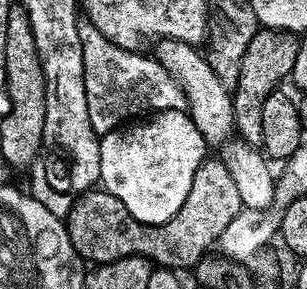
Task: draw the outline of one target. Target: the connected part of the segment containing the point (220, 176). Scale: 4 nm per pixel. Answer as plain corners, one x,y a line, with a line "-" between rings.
216,158
205,159
204,163
200,165
198,174
194,174
190,194
186,194
186,202
182,202
182,210
178,210
178,214
174,214
174,218
170,218
164,224
138,223
135,218
129,216
128,211
122,206
122,202
118,202
118,198
114,198
110,193
103,190
89,190
77,195
74,200
74,216
84,220
88,216
88,212
92,212
93,222
101,224
105,234
112,239
108,244
109,250
112,251
109,253
120,254
127,250
129,253
144,256
147,260
151,260
153,265
173,270
181,270
180,268
195,269
196,263
203,256
209,255
211,248
208,247
219,241
226,226
229,226
234,216
238,215
241,209
238,189
234,187
234,178
230,178
230,170
226,170
226,166

